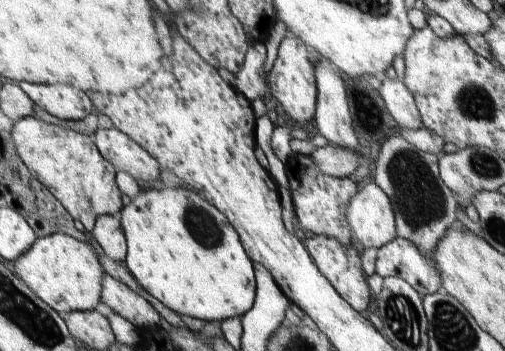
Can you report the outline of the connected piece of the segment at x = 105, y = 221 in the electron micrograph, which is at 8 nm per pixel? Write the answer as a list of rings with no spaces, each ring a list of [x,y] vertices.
[[[118,215],[97,217],[96,225],[90,232],[90,239],[110,259],[125,262],[127,245]]]

